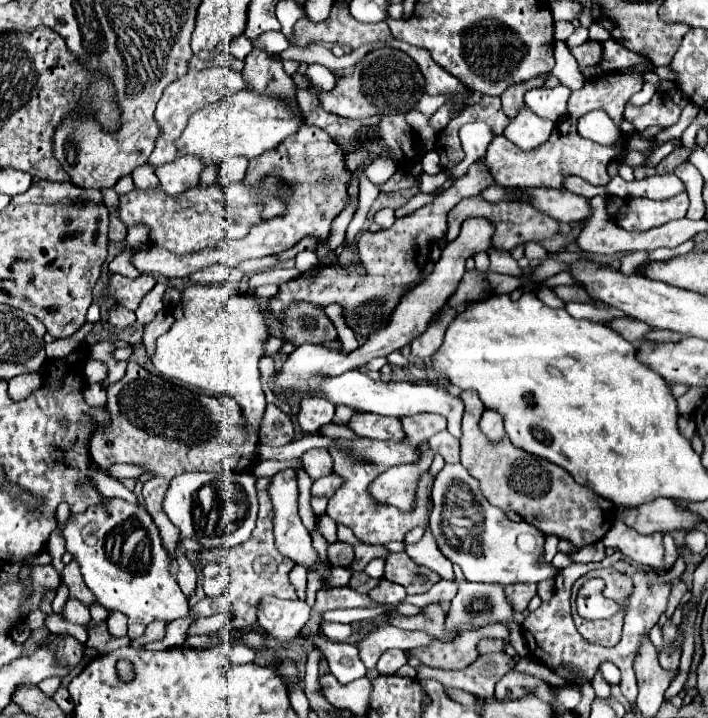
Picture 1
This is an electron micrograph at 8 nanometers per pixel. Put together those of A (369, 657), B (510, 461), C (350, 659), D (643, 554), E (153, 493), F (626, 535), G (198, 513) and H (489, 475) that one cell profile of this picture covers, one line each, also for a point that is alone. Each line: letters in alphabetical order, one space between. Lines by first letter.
A
B H
C
D F
E
G

